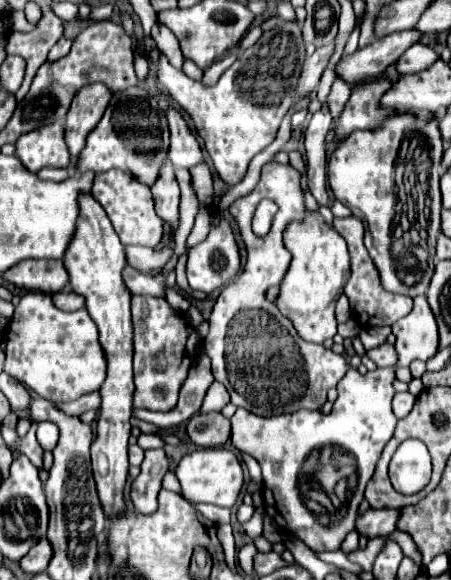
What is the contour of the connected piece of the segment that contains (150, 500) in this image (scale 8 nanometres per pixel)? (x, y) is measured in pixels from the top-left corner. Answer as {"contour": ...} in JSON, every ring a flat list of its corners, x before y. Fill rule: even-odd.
{"contour":[[145,450,145,460,141,464,141,474,131,484,131,502,137,512,153,514,157,504,157,494,161,490,161,480,167,466,167,456,163,450]]}

